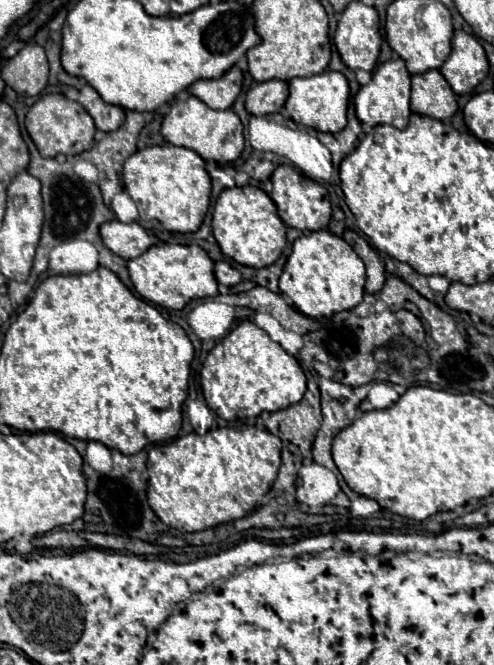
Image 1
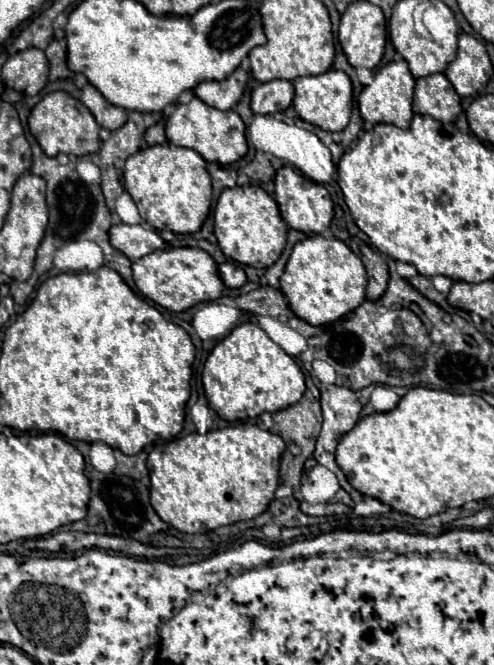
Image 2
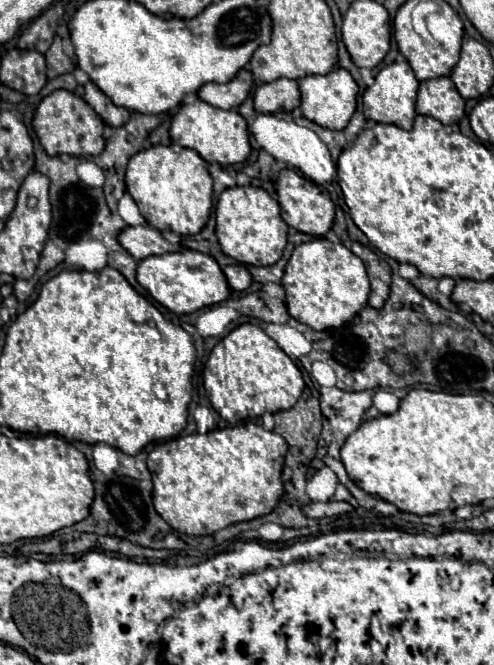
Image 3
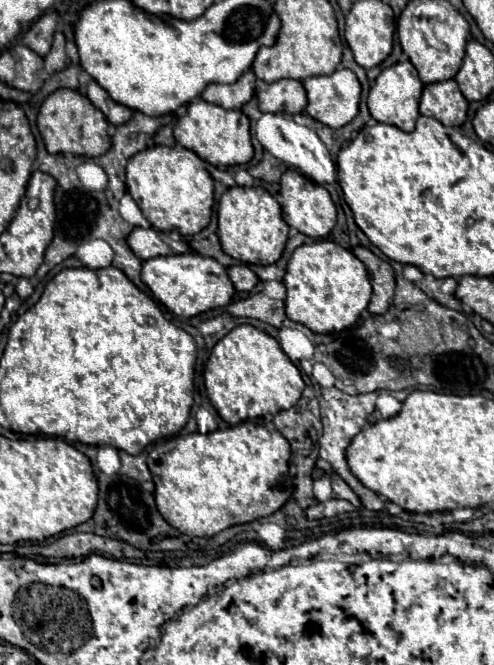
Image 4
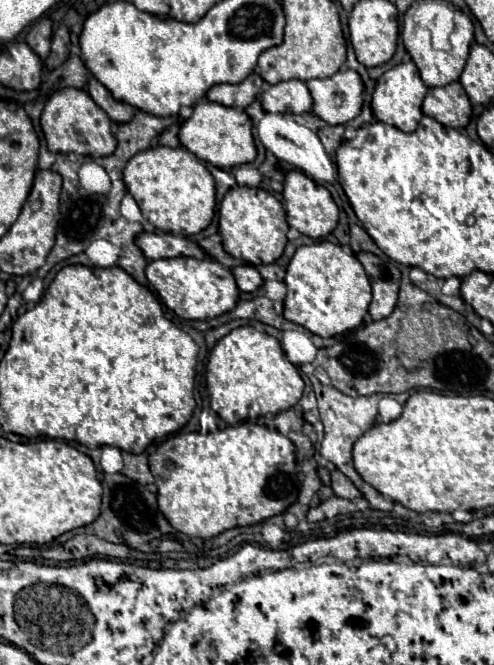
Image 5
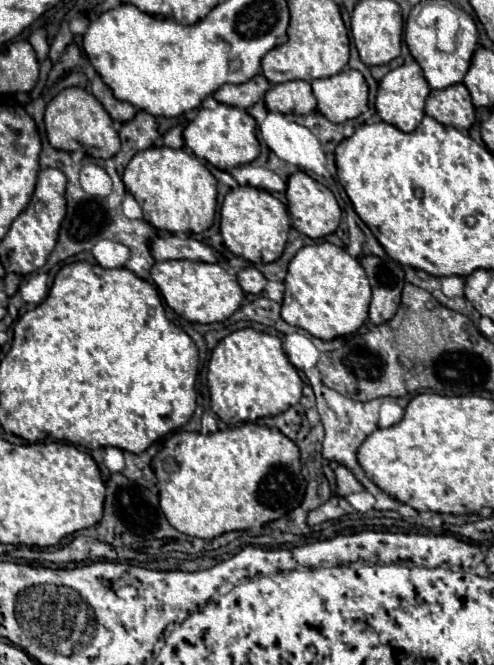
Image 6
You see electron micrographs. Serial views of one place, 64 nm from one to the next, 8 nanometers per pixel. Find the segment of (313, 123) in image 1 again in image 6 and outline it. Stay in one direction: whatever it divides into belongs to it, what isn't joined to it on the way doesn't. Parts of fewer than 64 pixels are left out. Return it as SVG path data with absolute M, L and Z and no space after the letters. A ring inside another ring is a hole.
M342 70L330 78L312 80L318 112L330 122L342 124L368 110L368 84L358 70Z

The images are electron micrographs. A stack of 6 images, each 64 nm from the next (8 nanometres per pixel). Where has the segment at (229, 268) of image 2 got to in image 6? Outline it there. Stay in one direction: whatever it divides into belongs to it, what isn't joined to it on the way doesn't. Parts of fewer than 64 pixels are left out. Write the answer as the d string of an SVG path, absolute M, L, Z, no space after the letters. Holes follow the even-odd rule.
M248 266L248 268L238 272L238 284L248 294L260 294L264 290L266 282L268 280L262 276L262 272L258 272L254 266Z

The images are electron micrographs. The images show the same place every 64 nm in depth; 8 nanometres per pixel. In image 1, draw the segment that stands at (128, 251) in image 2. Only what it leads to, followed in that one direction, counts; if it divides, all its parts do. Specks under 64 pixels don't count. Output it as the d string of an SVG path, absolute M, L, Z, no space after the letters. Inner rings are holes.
M118 220L104 222L100 226L100 236L102 236L104 246L108 250L112 250L114 254L122 256L124 260L140 256L142 252L146 252L148 246L158 242L140 224L136 224L136 222L124 224L124 222L118 222Z

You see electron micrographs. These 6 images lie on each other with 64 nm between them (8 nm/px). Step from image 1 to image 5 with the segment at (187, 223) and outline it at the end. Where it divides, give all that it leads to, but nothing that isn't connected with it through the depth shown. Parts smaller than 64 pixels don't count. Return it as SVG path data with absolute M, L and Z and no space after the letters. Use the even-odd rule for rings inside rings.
M156 146L138 152L124 168L124 184L138 202L142 216L164 232L192 236L202 232L212 222L216 206L214 178L204 162L184 146Z

